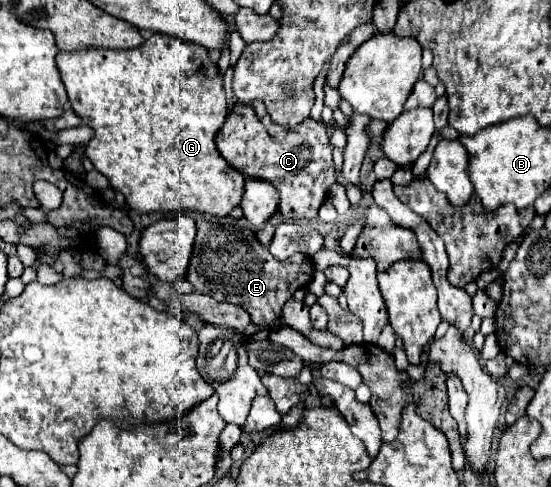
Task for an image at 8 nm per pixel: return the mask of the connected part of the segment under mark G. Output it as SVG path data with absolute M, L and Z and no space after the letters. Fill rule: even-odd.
M152 34L142 46L132 50L92 48L84 52L58 52L56 64L72 110L94 130L94 138L86 144L86 156L124 194L134 212L196 210L212 216L228 216L240 204L246 178L222 158L214 142L228 116L228 108L222 72L210 62L208 50L178 36Z

